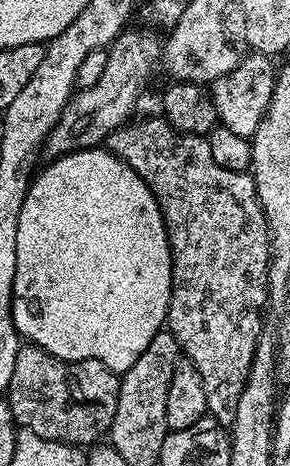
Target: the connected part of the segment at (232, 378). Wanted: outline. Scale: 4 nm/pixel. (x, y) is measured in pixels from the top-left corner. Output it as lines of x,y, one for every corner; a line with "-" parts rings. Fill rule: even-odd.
162,117
143,119
140,123
128,122
126,125
117,128
113,133
109,133
105,147
106,150
113,152
118,159
125,161
125,165
129,165
129,169
133,169
137,173
137,177
141,177
141,181
145,181
145,185
149,185
149,189
155,194
156,201
159,202
159,208
167,226
167,240
171,242
171,300
169,301
165,327
166,330
170,331
172,337
179,342
186,362
193,364
197,369
197,373
201,373
201,377
205,381
207,415
216,419
218,423
230,425
237,413
237,401
241,401
241,389
245,389
245,381
249,377
249,369
255,356
257,341
265,331
265,327
263,327
263,306
266,308
269,303
267,274
271,263
271,244
267,229
267,218
263,215
257,197
255,179
247,171
230,171
221,165
217,165
217,161
213,161
210,138
201,135
187,135
184,131
176,131
175,127

